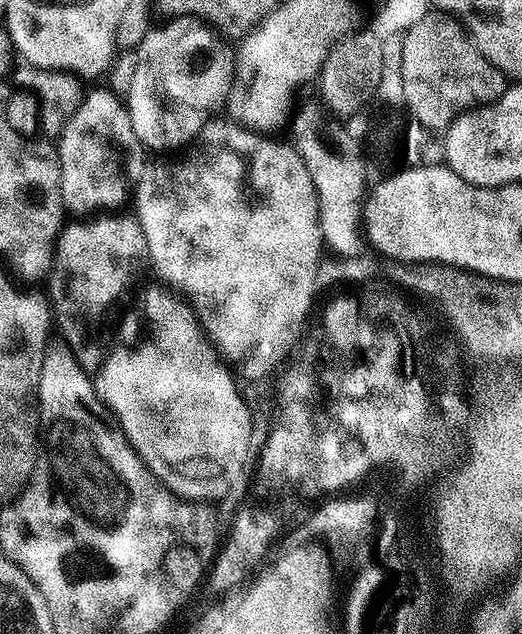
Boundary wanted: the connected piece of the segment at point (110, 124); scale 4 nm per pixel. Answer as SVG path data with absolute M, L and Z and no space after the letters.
M88 89L83 96L82 104L73 112L73 116L65 124L65 128L57 139L59 152L59 171L61 172L61 196L63 205L75 216L95 216L100 212L115 212L123 201L129 198L129 182L123 175L123 162L119 154L126 150L136 149L140 145L133 132L131 117L127 111L124 99L119 98L111 90Z

